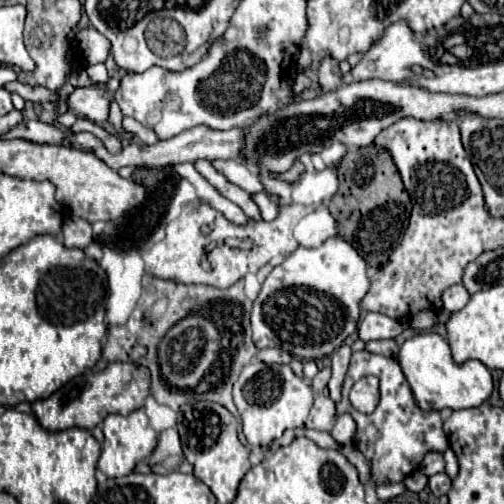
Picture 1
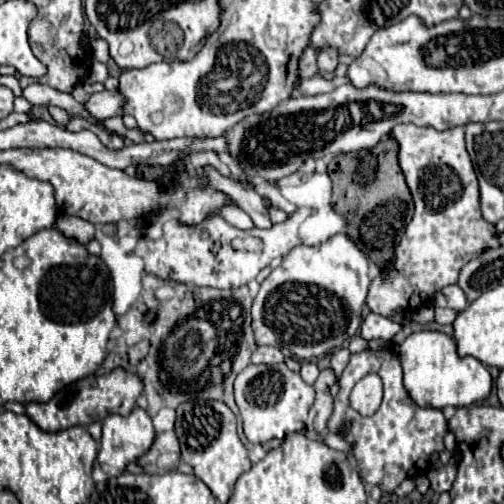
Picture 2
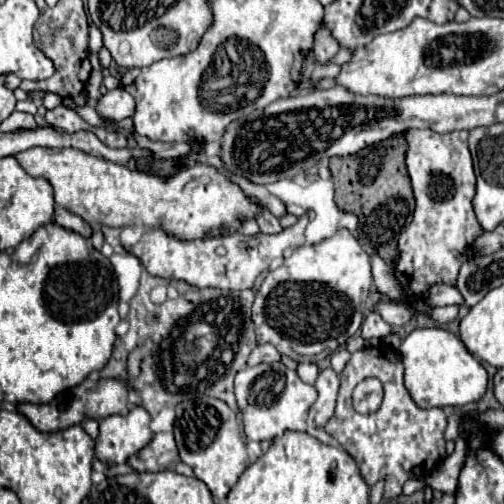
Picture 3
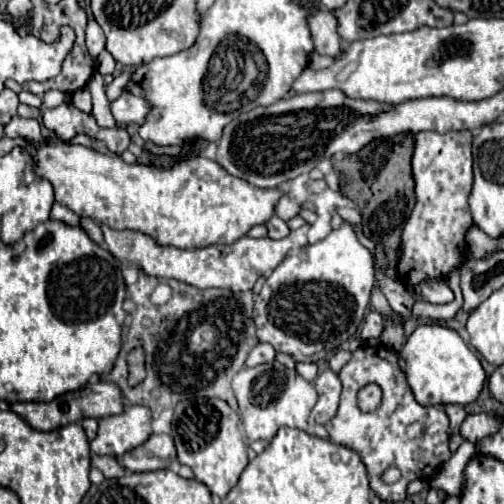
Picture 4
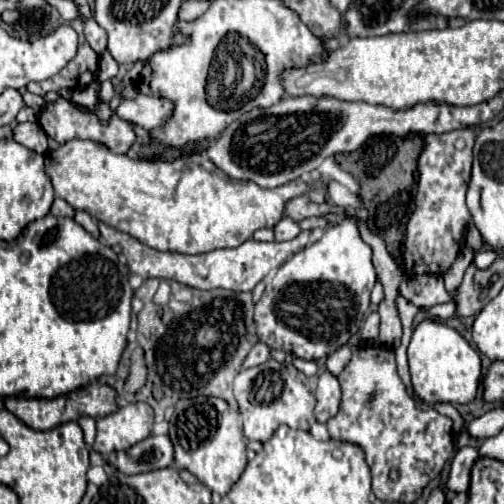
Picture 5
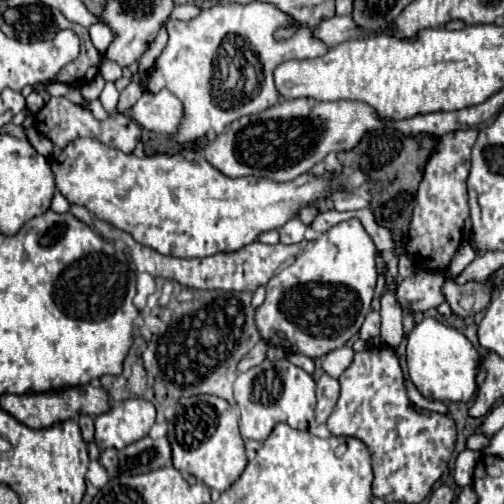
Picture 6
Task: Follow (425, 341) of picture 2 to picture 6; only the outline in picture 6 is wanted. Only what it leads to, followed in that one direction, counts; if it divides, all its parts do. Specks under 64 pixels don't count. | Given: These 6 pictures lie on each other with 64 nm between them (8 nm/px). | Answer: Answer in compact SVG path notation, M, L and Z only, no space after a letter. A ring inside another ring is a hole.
M424 318L408 336L406 364L408 376L426 400L440 402L468 402L476 392L476 372L480 356L470 340L436 318Z

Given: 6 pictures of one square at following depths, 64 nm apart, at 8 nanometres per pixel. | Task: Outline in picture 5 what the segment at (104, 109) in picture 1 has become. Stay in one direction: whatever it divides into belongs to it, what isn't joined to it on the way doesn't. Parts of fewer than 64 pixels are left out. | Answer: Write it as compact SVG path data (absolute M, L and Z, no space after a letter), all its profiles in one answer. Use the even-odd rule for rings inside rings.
M138 94L132 100L122 100L116 108L116 116L128 120L130 124L138 124L144 130L160 128L162 122L172 114L172 104L164 98Z

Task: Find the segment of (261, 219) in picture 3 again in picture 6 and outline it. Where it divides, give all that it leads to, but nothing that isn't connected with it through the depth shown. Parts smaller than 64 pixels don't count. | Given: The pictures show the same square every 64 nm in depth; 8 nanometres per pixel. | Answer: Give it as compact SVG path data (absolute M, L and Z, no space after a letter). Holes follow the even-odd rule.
M292 218L284 226L278 228L282 244L296 244L296 242L300 242L304 238L304 232L306 232L306 226L298 218Z

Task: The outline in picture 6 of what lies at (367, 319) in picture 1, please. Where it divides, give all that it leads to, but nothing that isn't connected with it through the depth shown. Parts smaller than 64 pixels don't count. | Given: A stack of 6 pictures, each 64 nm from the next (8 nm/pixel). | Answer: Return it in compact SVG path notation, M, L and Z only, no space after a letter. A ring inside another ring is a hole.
M372 310L372 312L366 316L366 320L364 320L362 328L360 328L360 338L362 338L362 340L372 340L372 338L376 338L376 336L380 336L380 314Z

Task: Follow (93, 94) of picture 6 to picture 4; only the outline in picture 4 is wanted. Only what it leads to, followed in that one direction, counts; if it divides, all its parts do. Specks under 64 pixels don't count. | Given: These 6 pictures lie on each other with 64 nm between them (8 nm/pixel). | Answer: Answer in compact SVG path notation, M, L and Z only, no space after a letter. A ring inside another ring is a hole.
M88 88L80 89L80 92L74 92L72 96L70 96L70 102L78 108L78 110L82 110L82 112L90 112L92 110L92 97L91 94L88 94Z

